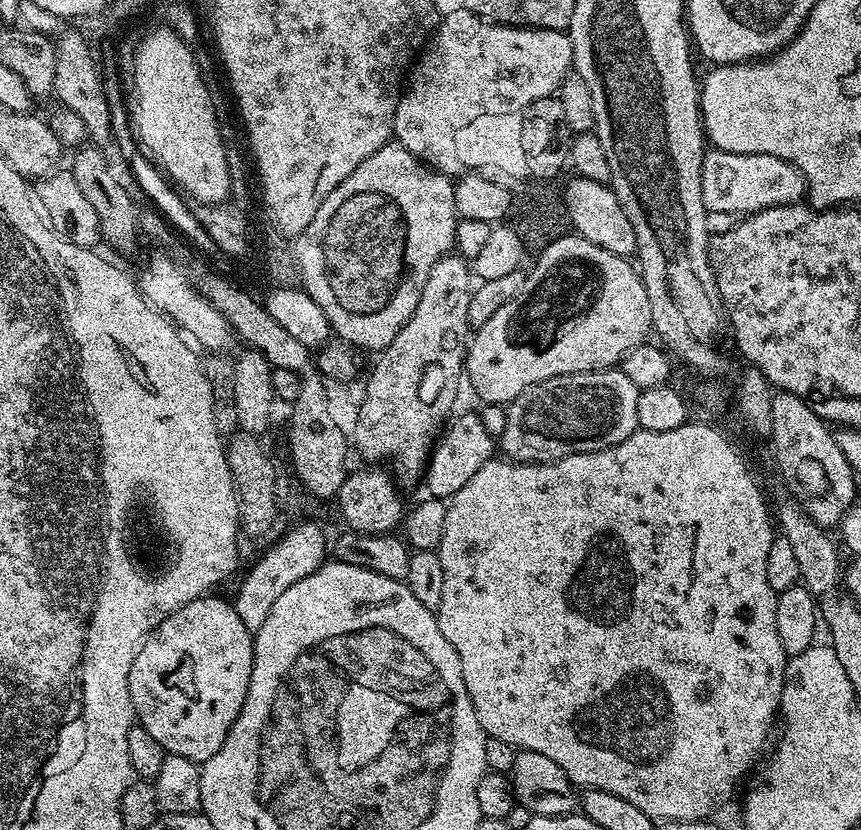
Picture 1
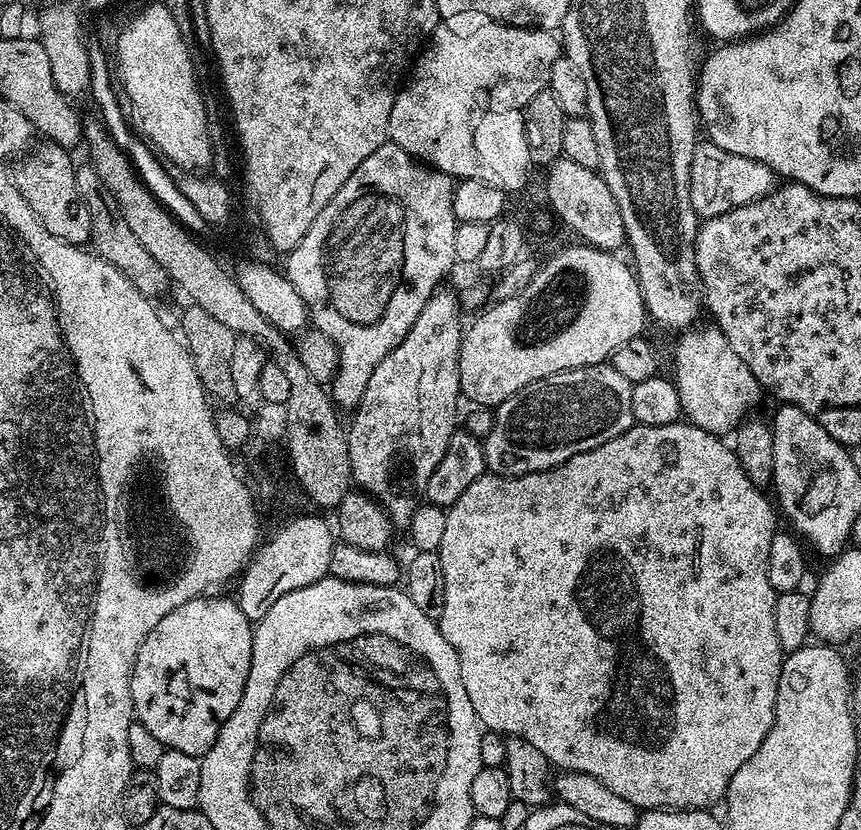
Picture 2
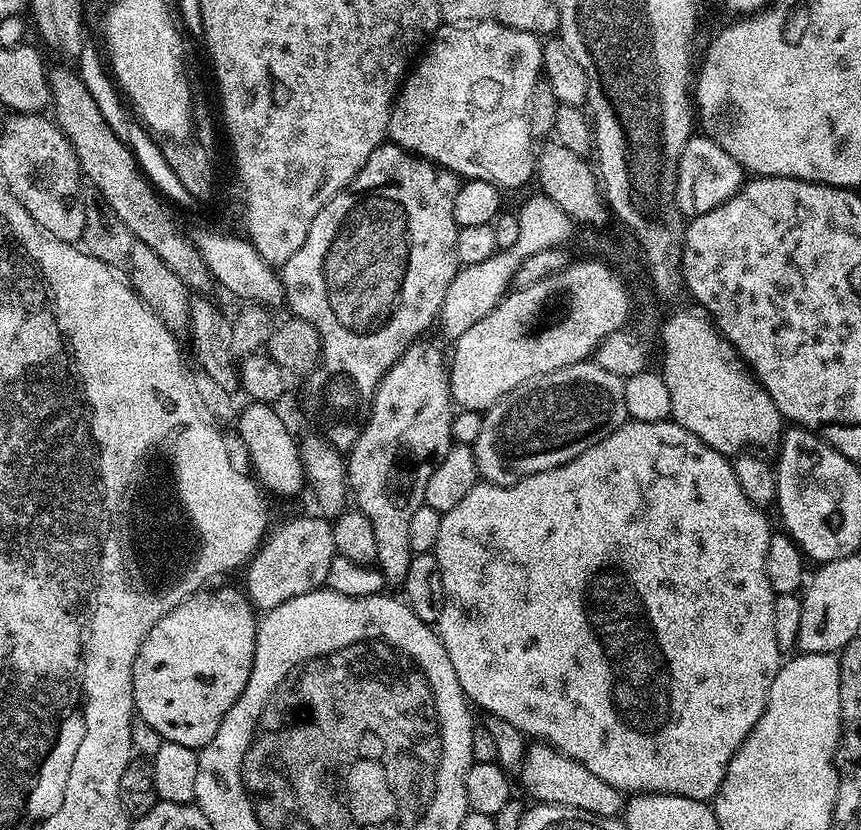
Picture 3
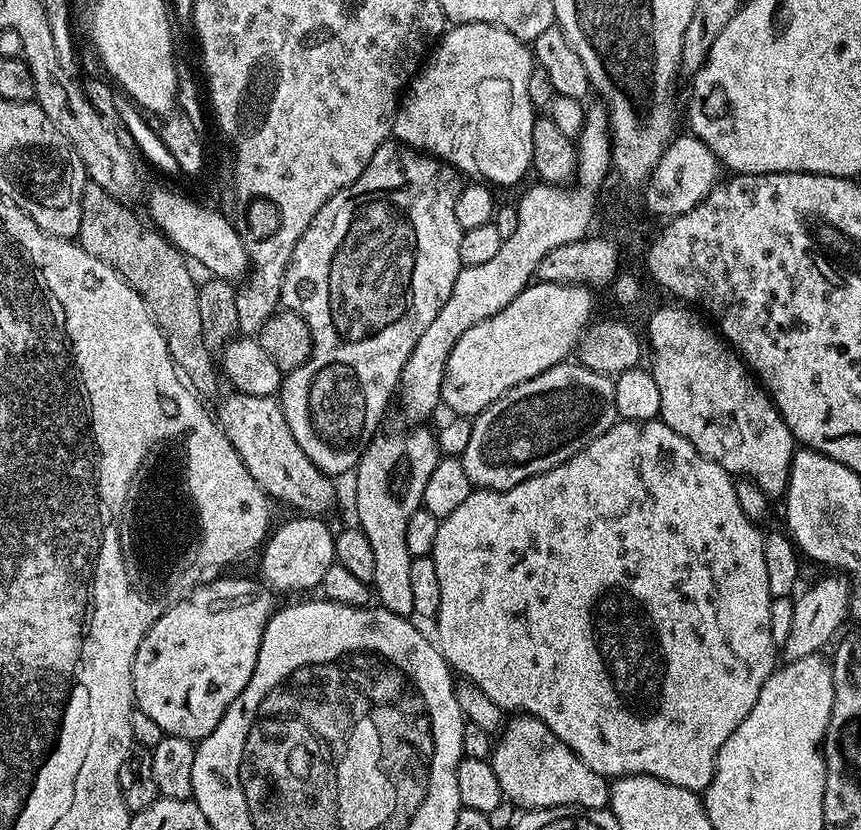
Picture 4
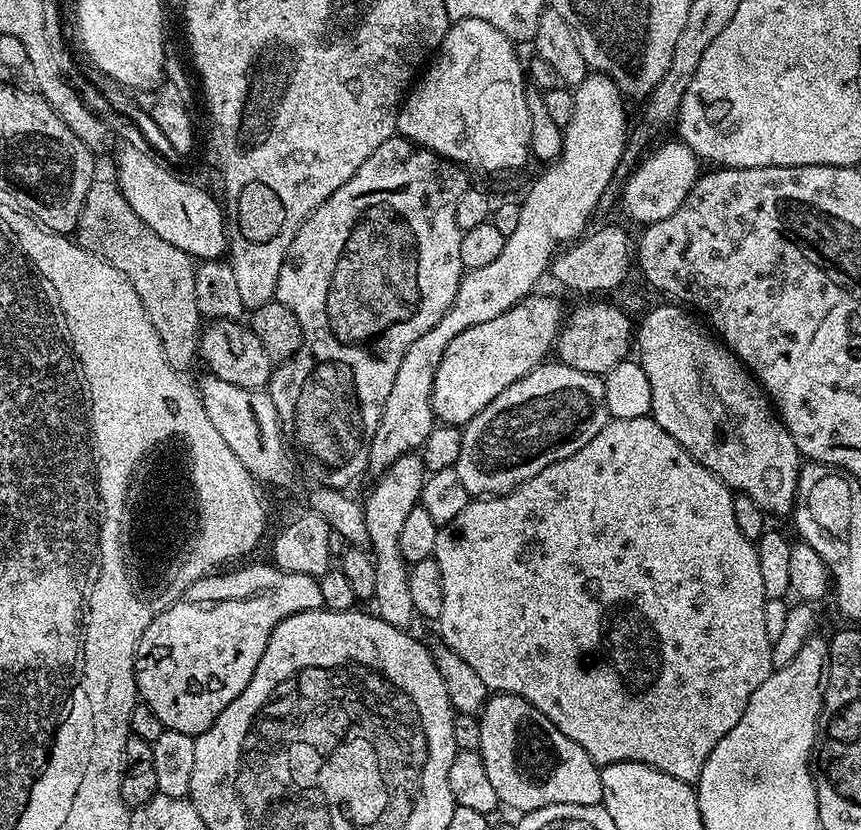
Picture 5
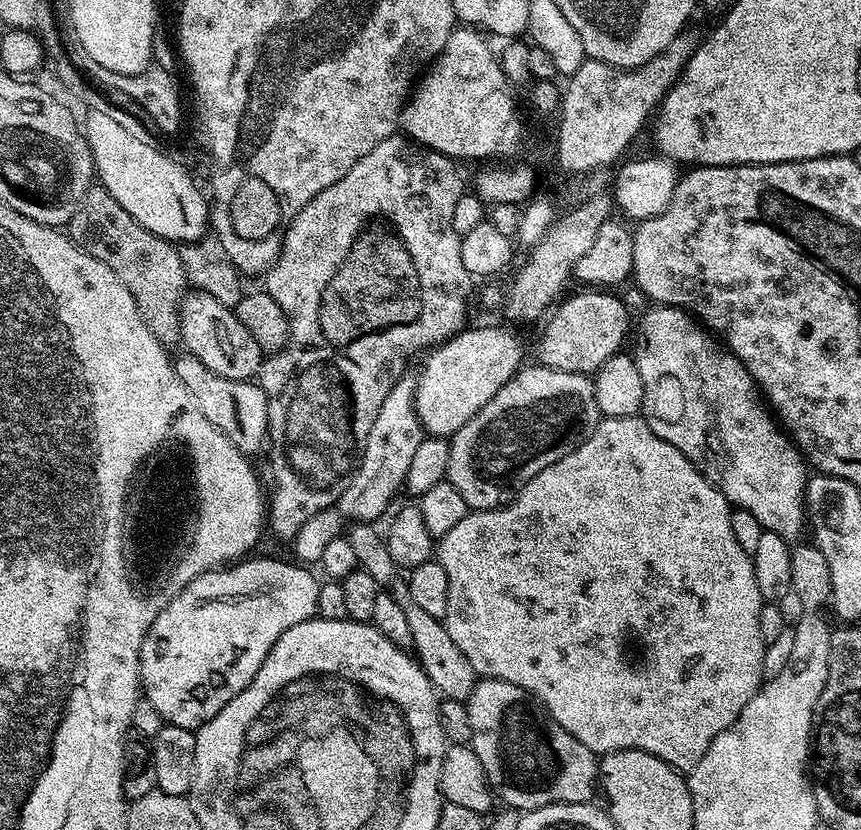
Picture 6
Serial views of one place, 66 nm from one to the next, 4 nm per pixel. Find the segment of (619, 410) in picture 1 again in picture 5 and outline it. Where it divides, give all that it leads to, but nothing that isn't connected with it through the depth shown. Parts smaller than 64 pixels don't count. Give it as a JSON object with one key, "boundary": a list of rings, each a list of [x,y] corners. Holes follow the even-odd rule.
{"boundary":[[[559,362],[539,364],[530,374],[518,378],[490,406],[486,406],[478,415],[462,428],[462,450],[458,453],[455,469],[462,486],[466,486],[469,497],[487,498],[490,496],[506,496],[513,492],[522,482],[534,478],[538,470],[546,470],[546,466],[554,466],[554,462],[562,462],[562,458],[570,458],[570,454],[578,454],[602,426],[609,422],[606,406],[606,386],[600,376],[586,374],[582,370],[574,370],[574,366],[566,366]]]}

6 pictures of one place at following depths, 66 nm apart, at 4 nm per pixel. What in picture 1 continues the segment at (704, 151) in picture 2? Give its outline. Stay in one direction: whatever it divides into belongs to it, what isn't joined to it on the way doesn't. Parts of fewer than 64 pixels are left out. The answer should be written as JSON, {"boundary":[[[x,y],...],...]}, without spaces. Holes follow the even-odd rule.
{"boundary":[[[708,150],[702,162],[702,202],[709,213],[751,214],[774,206],[795,204],[806,196],[804,175],[790,162],[770,154],[738,154]]]}

